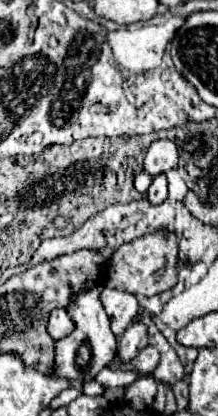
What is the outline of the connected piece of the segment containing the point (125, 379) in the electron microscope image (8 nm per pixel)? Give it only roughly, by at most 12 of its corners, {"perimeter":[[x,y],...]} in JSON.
{"perimeter":[[104,368],[96,382],[104,388],[128,386],[138,374],[126,370]]}

